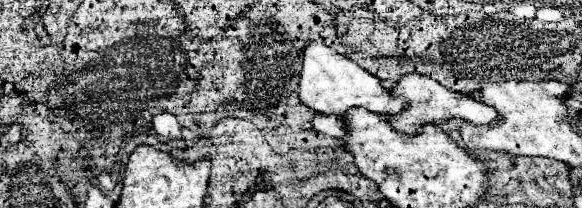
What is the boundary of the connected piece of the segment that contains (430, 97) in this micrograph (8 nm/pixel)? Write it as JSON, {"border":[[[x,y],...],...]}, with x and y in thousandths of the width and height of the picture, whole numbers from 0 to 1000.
{"border":[[[718,351],[691,361],[670,438],[674,438],[674,457],[694,466],[701,486],[701,514],[694,534],[687,534],[687,553],[663,553],[663,572],[674,591],[674,611],[680,630],[691,630],[691,639],[715,639],[715,620],[729,591],[759,591],[766,572],[790,563],[797,582],[832,601],[832,591],[852,582],[852,563],[856,563],[852,534],[845,534],[845,514],[832,505],[828,486],[804,466],[804,457],[794,457],[794,447],[784,447],[784,438],[773,438],[770,418],[756,409],[753,389],[746,389],[732,361],[718,361]]]}

